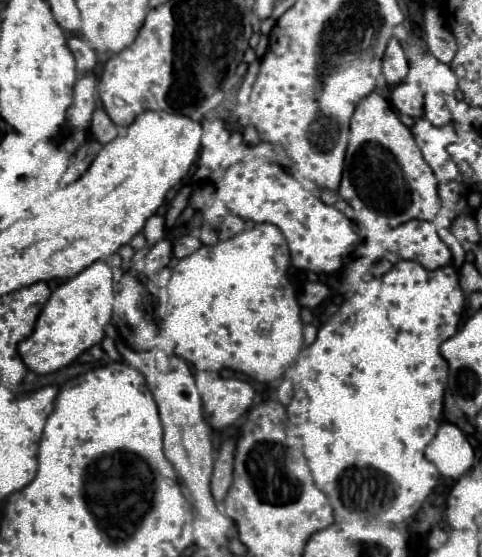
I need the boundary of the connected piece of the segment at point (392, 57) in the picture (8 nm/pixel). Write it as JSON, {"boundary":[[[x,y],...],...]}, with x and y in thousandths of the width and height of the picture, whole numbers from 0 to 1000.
{"boundary":[[[809,70],[809,77],[805,77],[805,88],[797,95],[793,131],[805,145],[805,153],[822,153],[822,149],[838,145],[838,138],[846,131],[846,110],[842,110],[842,99],[838,99],[826,70]]]}

